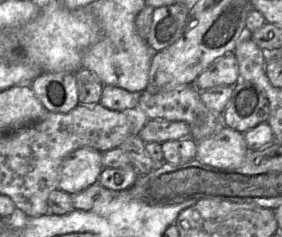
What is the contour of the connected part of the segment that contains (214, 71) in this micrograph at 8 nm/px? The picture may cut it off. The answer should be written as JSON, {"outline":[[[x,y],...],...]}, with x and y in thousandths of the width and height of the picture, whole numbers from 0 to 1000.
{"outline":[[[826,219],[755,262],[691,338],[688,367],[723,384],[766,363],[830,363],[851,342],[848,283]]]}

